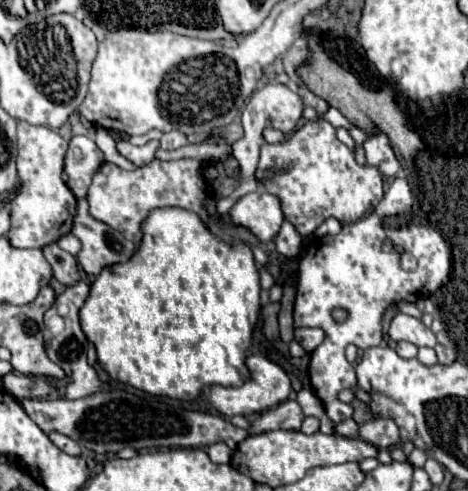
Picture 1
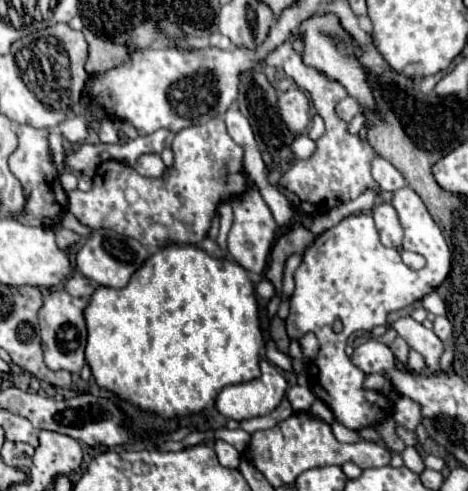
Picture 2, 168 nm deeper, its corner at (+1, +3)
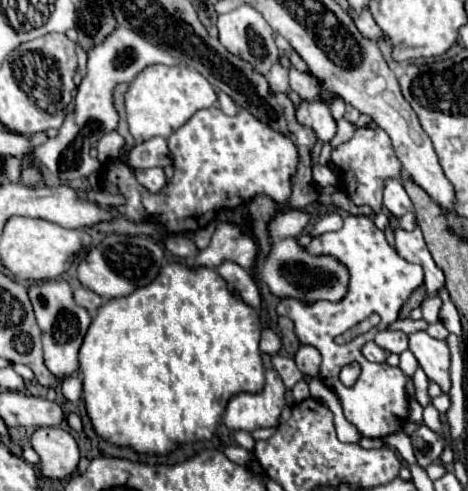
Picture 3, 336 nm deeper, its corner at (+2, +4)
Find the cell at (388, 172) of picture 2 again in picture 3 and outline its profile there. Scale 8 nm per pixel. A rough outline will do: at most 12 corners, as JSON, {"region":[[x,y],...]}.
{"region":[[386,181],[384,207],[400,219],[412,209],[404,185]]}

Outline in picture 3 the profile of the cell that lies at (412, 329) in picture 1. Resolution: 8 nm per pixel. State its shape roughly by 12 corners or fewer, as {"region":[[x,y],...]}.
{"region":[[426,331],[410,351],[442,393],[450,391],[450,347]]}

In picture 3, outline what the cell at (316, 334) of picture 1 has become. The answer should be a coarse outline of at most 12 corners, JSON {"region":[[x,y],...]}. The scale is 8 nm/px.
{"region":[[302,345],[294,355],[298,369],[318,377],[320,353]]}

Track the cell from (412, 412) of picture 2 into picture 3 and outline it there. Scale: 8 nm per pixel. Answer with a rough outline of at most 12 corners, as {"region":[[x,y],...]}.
{"region":[[418,367],[412,381],[416,385],[416,399],[426,407],[428,397],[428,377]]}

